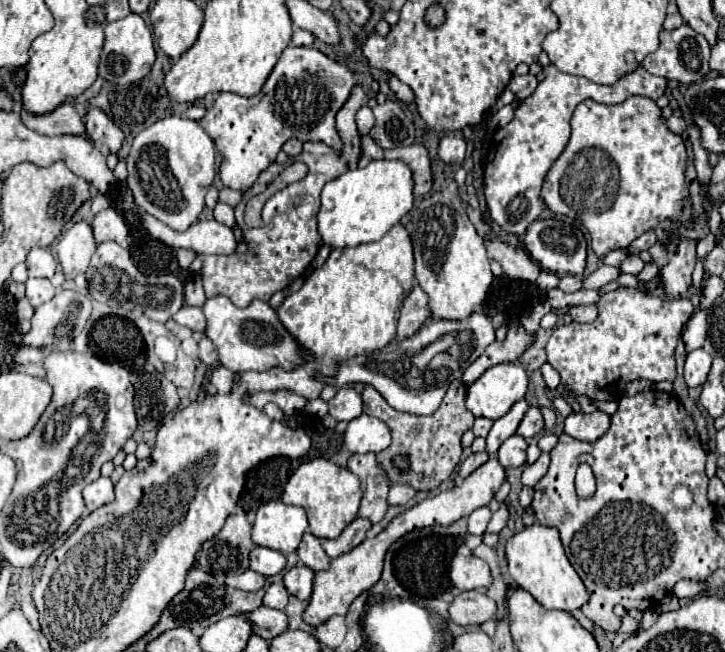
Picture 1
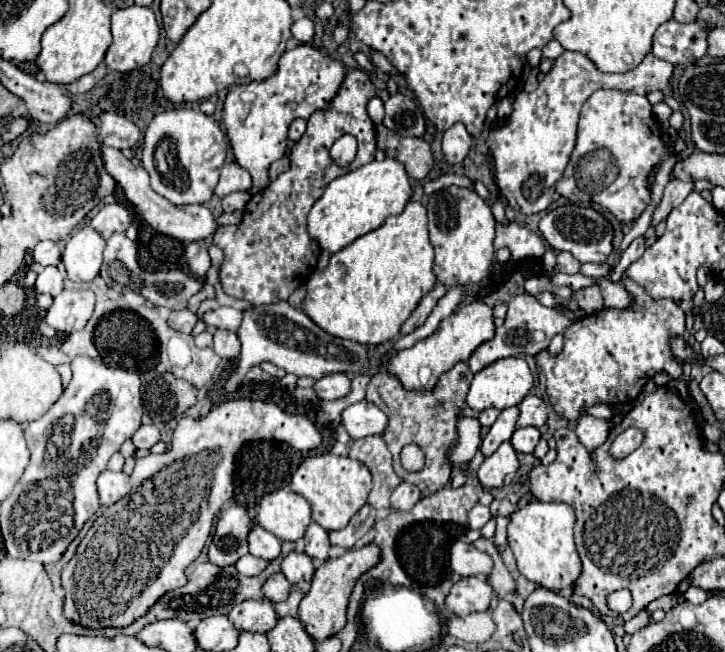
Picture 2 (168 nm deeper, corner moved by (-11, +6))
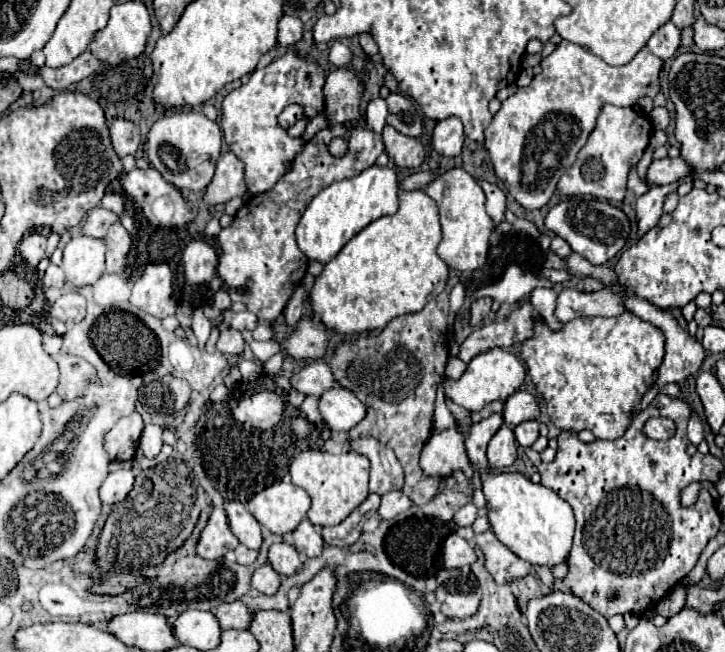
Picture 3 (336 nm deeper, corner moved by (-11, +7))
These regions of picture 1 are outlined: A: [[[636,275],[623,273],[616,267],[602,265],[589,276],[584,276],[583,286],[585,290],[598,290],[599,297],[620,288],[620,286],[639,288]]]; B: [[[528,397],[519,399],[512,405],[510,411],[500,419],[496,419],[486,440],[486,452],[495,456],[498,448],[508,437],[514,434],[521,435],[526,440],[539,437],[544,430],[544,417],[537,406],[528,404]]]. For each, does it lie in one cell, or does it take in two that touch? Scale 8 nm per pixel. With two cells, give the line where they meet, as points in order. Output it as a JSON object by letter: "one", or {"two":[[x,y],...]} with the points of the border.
{"A":{"two":[[621,272],[614,280],[603,284],[597,289]]},"B":{"two":[[530,405],[520,419],[515,430],[516,433]]}}

